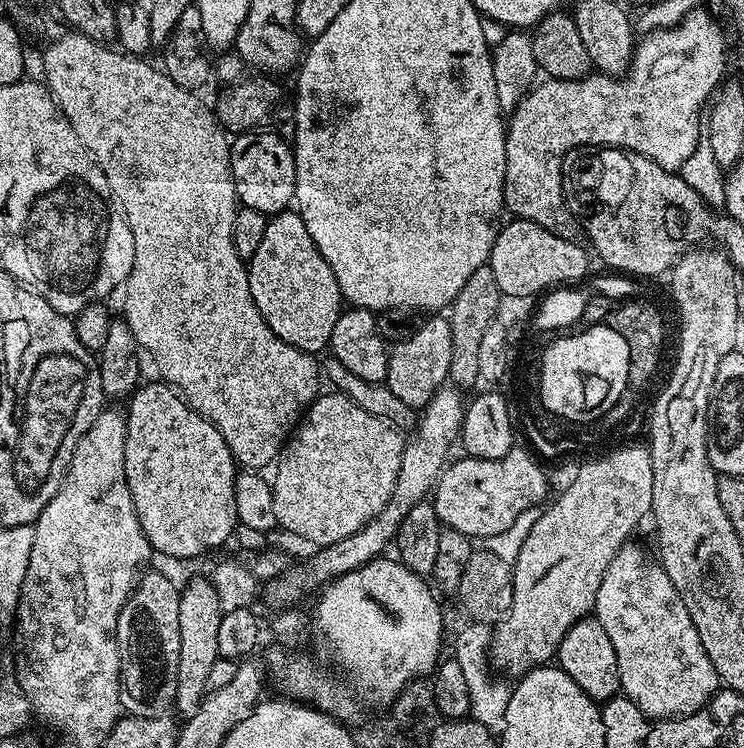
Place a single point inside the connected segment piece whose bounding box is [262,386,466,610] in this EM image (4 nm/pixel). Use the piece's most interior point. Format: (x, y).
(439, 422)

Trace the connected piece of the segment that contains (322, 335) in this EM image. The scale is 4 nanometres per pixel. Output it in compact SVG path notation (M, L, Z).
M285 210L275 213L269 219L266 235L262 237L254 258L247 261L247 266L250 295L254 298L254 306L258 306L258 314L266 318L266 326L270 326L270 330L274 330L282 342L290 342L290 346L298 350L323 353L331 345L334 322L338 322L342 311L342 297L338 278L334 278L334 270L326 266L326 258L322 258L318 246L314 246L314 238L310 238L306 222L302 222L299 212Z

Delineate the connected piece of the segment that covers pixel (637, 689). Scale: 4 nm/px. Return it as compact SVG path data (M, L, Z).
M624 543L618 550L618 554L614 554L610 566L604 571L602 586L598 586L598 594L596 595L594 618L598 622L602 622L602 630L606 630L607 636L610 637L610 643L614 646L614 658L618 658L620 692L625 696L629 696L638 706L638 710L642 710L645 716L651 718L653 721L669 720L671 716L689 716L690 714L694 714L702 706L706 706L709 700L717 692L721 691L720 676L714 670L714 662L710 662L710 658L698 638L698 630L694 626L694 622L690 618L690 614L686 610L682 598L678 594L678 590L674 590L674 582L670 582L670 578L661 564L655 559L648 560L647 554L638 545L632 543Z

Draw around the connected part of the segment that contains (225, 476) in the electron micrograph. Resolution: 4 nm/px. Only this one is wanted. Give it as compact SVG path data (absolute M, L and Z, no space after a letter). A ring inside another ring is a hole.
M141 383L127 401L126 482L138 514L138 522L146 534L153 553L188 560L211 548L220 548L238 528L234 506L234 482L238 465L222 434L206 418L190 407L173 385Z

